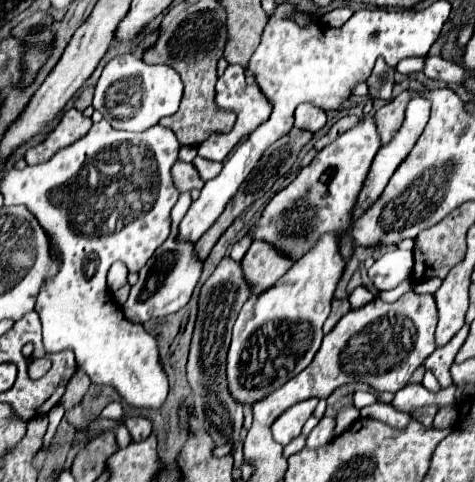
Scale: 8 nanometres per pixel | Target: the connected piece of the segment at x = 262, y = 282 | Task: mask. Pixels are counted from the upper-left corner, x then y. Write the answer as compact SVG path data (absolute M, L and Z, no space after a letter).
M255 240L241 260L241 270L245 274L245 282L249 282L251 296L269 290L291 268L291 264L293 262L283 258L283 254L271 244Z

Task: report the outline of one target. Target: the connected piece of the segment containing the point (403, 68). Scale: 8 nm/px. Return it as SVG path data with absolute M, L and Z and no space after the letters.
M417 56L417 58L407 58L407 60L401 60L401 62L399 62L395 68L397 68L401 74L419 72L419 70L423 70L425 58L427 58L427 56Z

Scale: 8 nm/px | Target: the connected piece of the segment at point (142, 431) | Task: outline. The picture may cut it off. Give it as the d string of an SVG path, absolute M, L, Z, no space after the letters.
M127 418L123 424L129 428L133 440L145 440L151 434L151 422L145 418Z

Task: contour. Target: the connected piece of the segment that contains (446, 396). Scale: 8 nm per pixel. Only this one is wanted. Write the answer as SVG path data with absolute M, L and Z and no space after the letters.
M413 382L413 384L407 384L405 388L401 388L399 392L395 392L395 398L391 404L395 410L401 410L401 412L411 412L411 410L417 410L423 406L445 408L455 402L455 390L457 390L457 386L453 384L447 388L441 388L439 392L431 392L421 382Z

